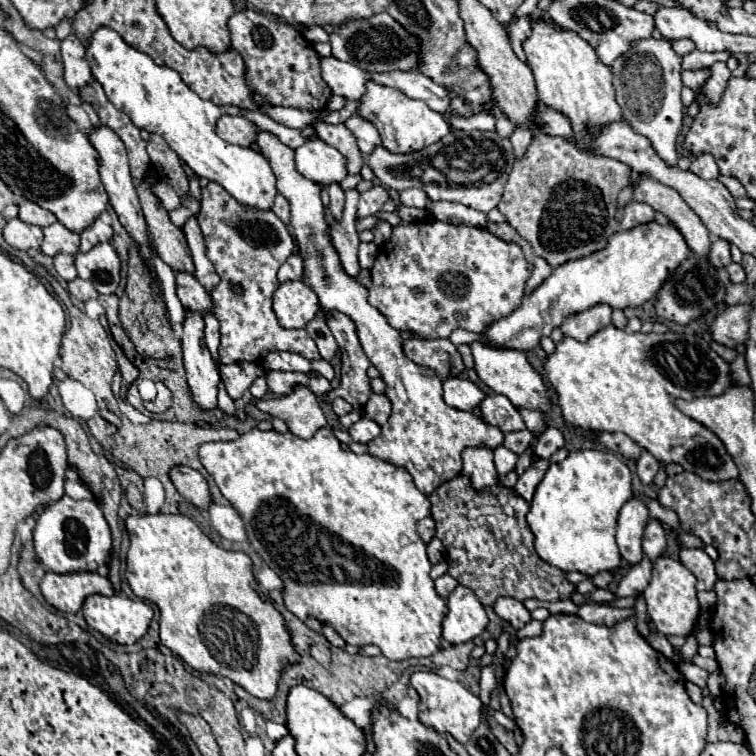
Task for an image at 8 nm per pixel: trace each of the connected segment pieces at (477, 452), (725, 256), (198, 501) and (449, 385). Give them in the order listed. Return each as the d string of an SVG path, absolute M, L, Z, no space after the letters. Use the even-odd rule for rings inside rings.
M486 447L464 449L462 459L464 459L462 475L470 479L470 485L476 491L484 491L498 481L498 471L494 467L494 459L492 459L490 449L486 449Z
M714 239L712 243L712 251L710 251L710 263L714 267L724 267L728 265L730 259L730 243L726 243L726 239Z
M178 465L170 471L170 479L186 501L194 503L198 509L210 507L210 503L212 503L210 489L208 489L206 479L198 471L194 471L192 467L186 467L186 465Z
M452 377L444 383L444 401L446 405L460 409L460 411L472 411L486 393L472 381L462 377Z

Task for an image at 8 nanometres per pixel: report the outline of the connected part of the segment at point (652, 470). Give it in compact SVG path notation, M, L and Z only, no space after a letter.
M642 451L642 455L636 459L636 473L640 477L640 481L644 485L652 485L654 481L654 475L658 473L658 467L660 463L654 459L654 455L650 455L650 451Z

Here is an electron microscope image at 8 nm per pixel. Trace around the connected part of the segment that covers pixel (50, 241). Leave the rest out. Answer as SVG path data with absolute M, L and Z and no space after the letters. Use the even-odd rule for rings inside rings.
M54 223L54 225L48 225L42 229L44 231L44 241L40 245L40 251L44 255L50 255L54 257L56 253L64 251L64 253L78 253L78 243L80 243L80 237L78 233L74 231L68 231L62 223Z

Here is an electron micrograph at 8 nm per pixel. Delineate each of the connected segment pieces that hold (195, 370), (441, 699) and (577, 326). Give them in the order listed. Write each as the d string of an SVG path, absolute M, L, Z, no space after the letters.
M188 311L182 333L182 349L184 349L184 369L188 379L188 389L194 403L210 411L216 407L220 373L210 357L210 351L204 343L204 321L202 315Z
M418 671L412 675L412 687L418 691L420 695L420 711L418 711L418 719L436 729L438 733L448 733L452 735L458 743L466 743L470 739L470 735L476 731L476 727L480 725L480 709L482 709L482 701L468 691L464 685L460 685L458 681L450 681L446 677L440 677L432 671Z
M594 305L592 309L586 309L578 315L568 317L562 323L562 333L566 337L574 337L578 341L586 341L590 335L598 333L602 327L610 325L610 315L612 307L610 305Z

